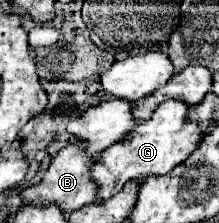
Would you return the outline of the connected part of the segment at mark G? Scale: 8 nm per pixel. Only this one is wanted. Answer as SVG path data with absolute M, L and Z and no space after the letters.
M168 99L154 111L154 115L148 121L140 123L132 133L128 133L124 141L118 141L116 145L110 145L108 149L104 149L104 153L100 153L94 159L94 165L90 169L90 179L96 181L98 185L96 201L98 203L108 201L124 187L126 181L142 179L148 175L166 175L176 165L186 161L186 157L202 141L200 127L186 119L188 111L190 111L188 105L184 105L182 101Z

